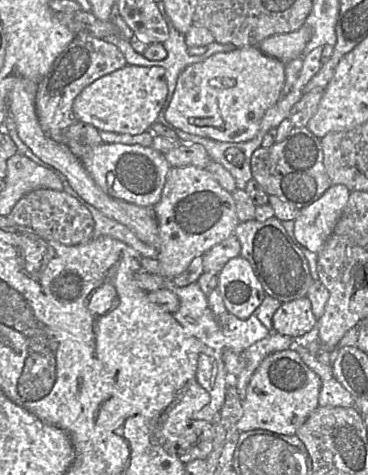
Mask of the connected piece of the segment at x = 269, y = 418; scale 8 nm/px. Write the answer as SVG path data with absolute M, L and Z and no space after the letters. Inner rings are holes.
M283 350L265 357L252 375L244 396L242 415L236 424L240 432L269 430L294 435L310 414L319 407L322 381L295 350Z

